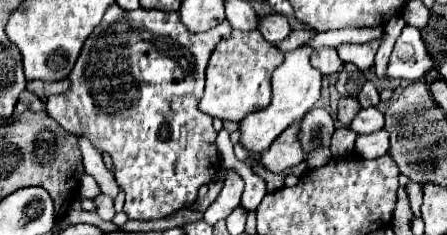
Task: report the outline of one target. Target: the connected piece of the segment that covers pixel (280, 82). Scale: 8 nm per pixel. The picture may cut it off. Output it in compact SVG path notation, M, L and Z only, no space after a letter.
M307 45L287 51L283 65L279 65L273 73L273 99L271 99L269 107L247 115L239 123L241 143L245 145L247 151L259 153L259 151L267 149L279 133L283 133L289 125L299 121L307 111L311 111L313 105L317 103L317 99L321 97L321 73L311 67L311 63L309 63L311 53L313 53L313 49Z

